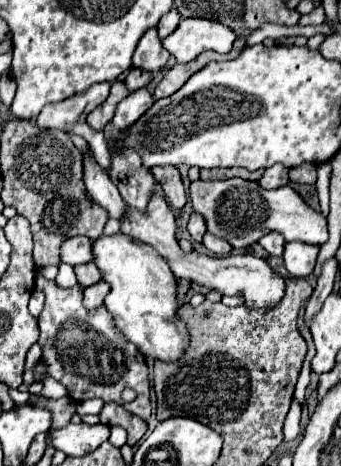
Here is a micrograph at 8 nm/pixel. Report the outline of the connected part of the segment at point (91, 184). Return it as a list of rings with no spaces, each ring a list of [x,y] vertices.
[[[92,151],[84,155],[84,185],[90,193],[90,197],[102,205],[110,217],[122,219],[122,213],[126,213],[126,203],[122,201],[116,185],[110,181],[108,173],[94,161]]]

